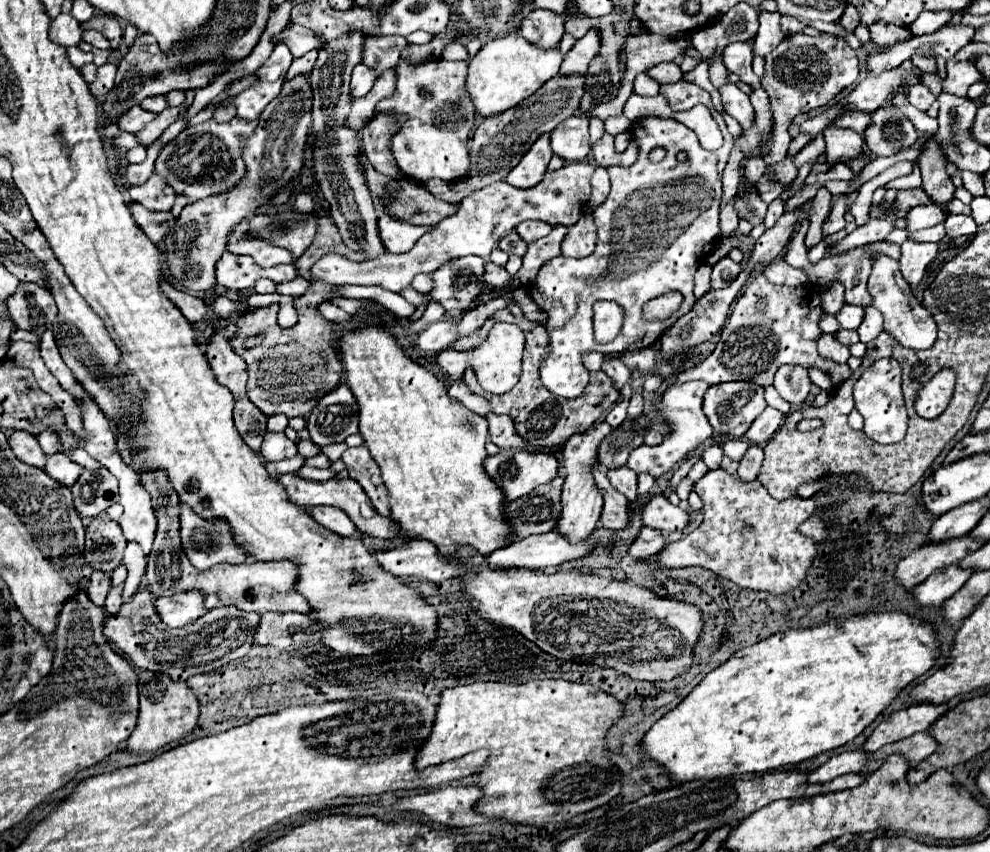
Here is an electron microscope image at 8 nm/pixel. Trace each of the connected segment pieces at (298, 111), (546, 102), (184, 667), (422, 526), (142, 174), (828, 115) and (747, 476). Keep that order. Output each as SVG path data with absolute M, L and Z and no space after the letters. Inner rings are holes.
M296 75L282 85L278 97L274 97L258 119L258 127L246 139L242 157L246 165L244 177L228 191L204 197L186 205L176 219L174 227L166 235L166 255L172 277L178 287L194 289L198 293L208 291L214 283L214 265L220 253L228 249L228 235L246 217L252 217L262 209L284 185L288 185L304 167L304 147L310 137L312 111L312 87L306 75Z
M556 75L548 83L544 83L532 97L524 99L516 109L508 109L508 113L502 113L500 117L492 121L482 121L472 137L470 143L470 171L466 177L456 181L442 181L432 179L426 185L426 189L446 203L460 203L464 197L472 195L472 191L480 191L482 187L502 181L506 173L510 173L512 165L518 165L520 157L530 149L532 141L540 137L540 133L556 129L562 121L576 115L580 99L584 95L584 79L586 75Z
M140 585L130 601L122 605L120 613L106 619L104 635L108 641L114 641L114 645L124 651L136 667L166 673L176 681L186 681L196 673L208 673L230 661L242 659L254 643L254 633L262 619L258 611L246 613L234 605L226 605L212 609L212 621L210 615L206 615L194 625L186 625L186 629L170 629L160 621L154 601L156 595L148 585Z
M372 321L358 329L344 331L338 343L346 385L360 409L360 435L382 469L382 479L390 497L390 513L396 517L402 531L432 541L442 555L450 555L456 545L472 545L484 555L508 545L510 541L506 535L510 535L512 529L502 517L504 495L482 467L488 457L484 449L488 437L486 417L472 413L458 399L450 397L444 381L406 357L396 337L384 325Z
M156 143L148 145L148 147L146 147L146 149L148 149L146 161L136 163L136 165L128 165L128 169L126 169L128 185L132 185L132 187L134 187L134 185L144 185L144 183L150 179L150 175L154 173L154 161L156 161L156 157L158 157L160 147L162 147L162 145L156 145Z
M834 105L834 107L830 107L830 109L826 109L824 113L820 113L818 117L812 117L812 119L806 119L802 125L800 125L800 131L802 133L806 133L806 135L810 135L812 139L818 135L818 133L822 133L822 129L826 127L826 125L830 125L832 123L832 119L838 115L838 105Z
M750 445L746 455L740 459L740 467L738 467L738 477L746 483L750 481L756 481L758 479L758 473L760 473L760 467L762 467L762 447L758 445Z

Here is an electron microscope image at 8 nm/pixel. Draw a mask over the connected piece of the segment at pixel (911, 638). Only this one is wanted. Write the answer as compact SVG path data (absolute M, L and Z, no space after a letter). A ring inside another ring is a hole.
M866 613L866 615L856 615L850 619L844 619L842 623L828 621L828 625L816 625L812 629L790 629L788 633L776 633L752 647L744 647L736 651L724 665L716 667L710 671L672 711L668 711L664 717L660 717L642 737L640 741L640 751L656 761L660 767L666 769L670 775L672 783L690 783L690 781L712 781L712 779L724 779L730 775L744 775L744 773L764 773L764 771L774 771L778 767L786 765L796 765L804 759L816 757L824 751L836 749L854 737L858 737L890 703L892 699L916 677L924 675L932 665L934 659L938 657L938 637L934 635L932 627L926 623L908 617L906 613Z

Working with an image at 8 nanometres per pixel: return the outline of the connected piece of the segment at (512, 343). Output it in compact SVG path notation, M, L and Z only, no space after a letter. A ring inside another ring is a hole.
M497 322L486 341L482 343L480 349L460 353L456 349L444 349L442 353L436 355L436 361L442 365L444 373L450 375L452 379L463 377L464 369L472 365L477 375L477 379L485 391L488 393L506 393L510 391L522 373L522 349L524 349L524 333L518 325L512 323Z

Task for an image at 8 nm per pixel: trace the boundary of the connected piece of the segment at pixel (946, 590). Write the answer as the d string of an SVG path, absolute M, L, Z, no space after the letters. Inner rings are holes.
M950 565L948 569L936 569L936 573L928 577L928 581L912 587L912 591L908 593L912 601L922 607L938 607L950 597L950 593L956 593L956 589L960 589L960 585L964 585L970 575L970 569L960 569L958 565Z

